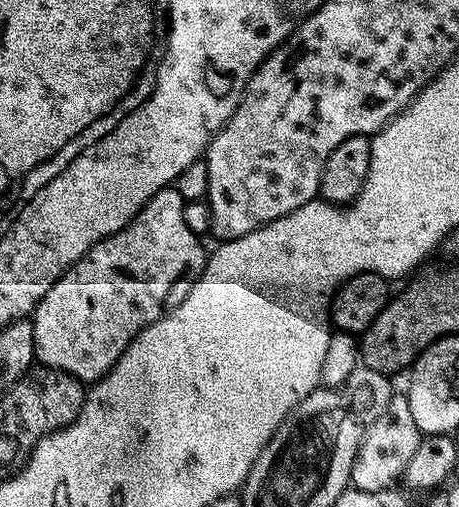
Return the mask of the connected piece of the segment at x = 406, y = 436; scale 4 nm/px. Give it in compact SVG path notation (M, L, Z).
M393 393L388 400L388 406L374 420L374 424L368 426L368 431L364 434L364 439L360 442L360 447L356 450L356 459L352 461L351 485L357 490L386 490L393 485L395 478L399 479L408 466L410 456L420 447L422 435L418 424L414 424L414 412L410 412L410 404L403 393Z

